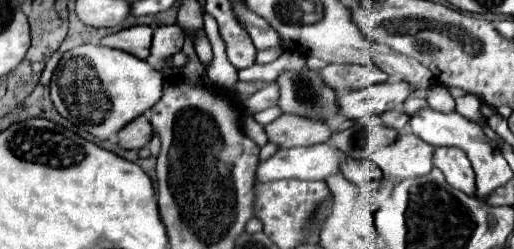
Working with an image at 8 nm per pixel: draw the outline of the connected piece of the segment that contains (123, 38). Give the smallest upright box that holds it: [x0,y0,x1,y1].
[101,26,153,60]

